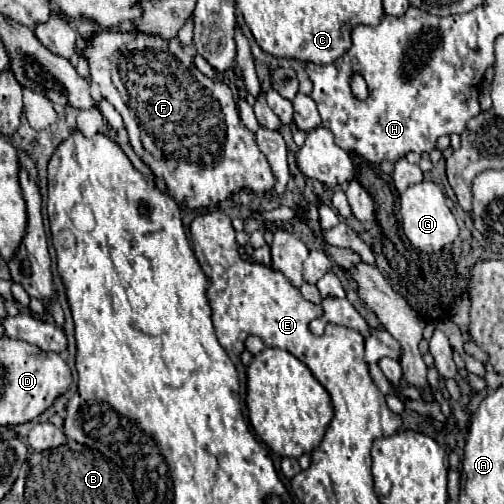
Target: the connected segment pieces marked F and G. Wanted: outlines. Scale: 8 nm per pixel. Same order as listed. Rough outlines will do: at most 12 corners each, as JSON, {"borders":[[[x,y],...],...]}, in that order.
{"borders":[[[99,32],[91,82],[169,194],[273,188],[233,92],[179,40]],[[433,180],[401,194],[409,242],[439,252],[459,236]]]}

